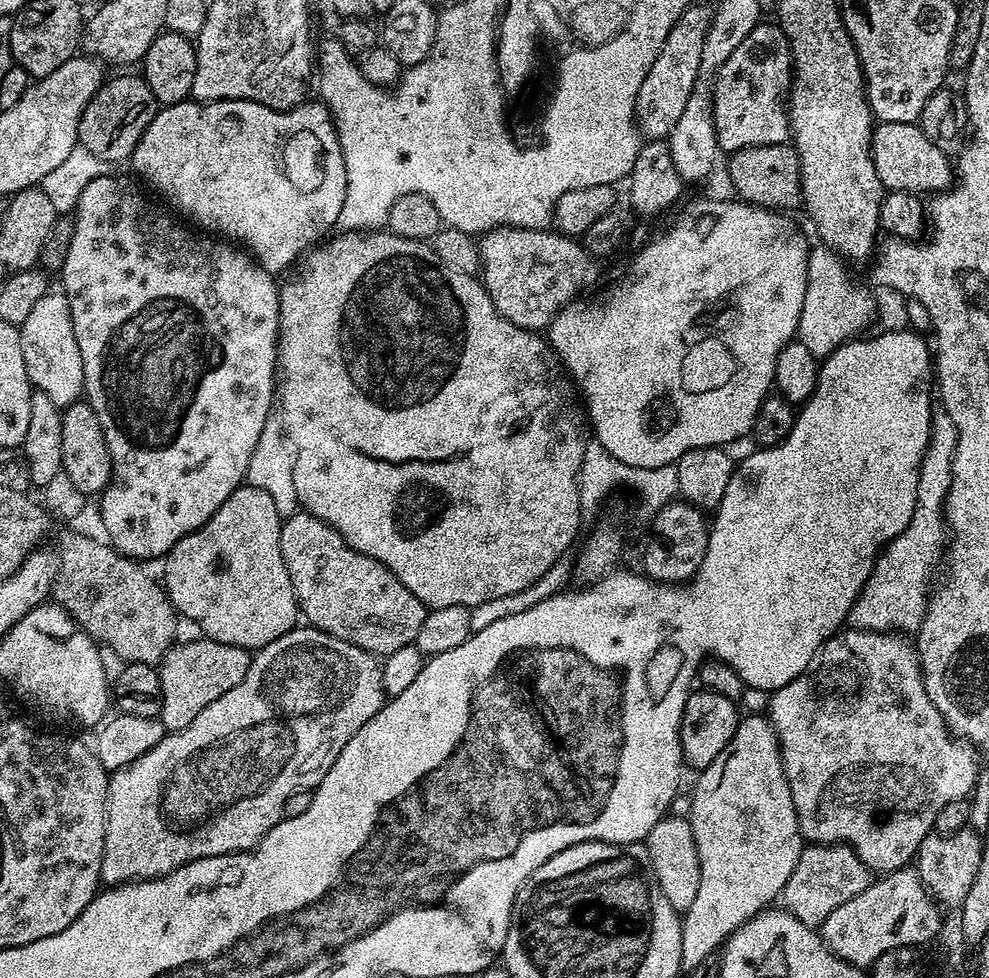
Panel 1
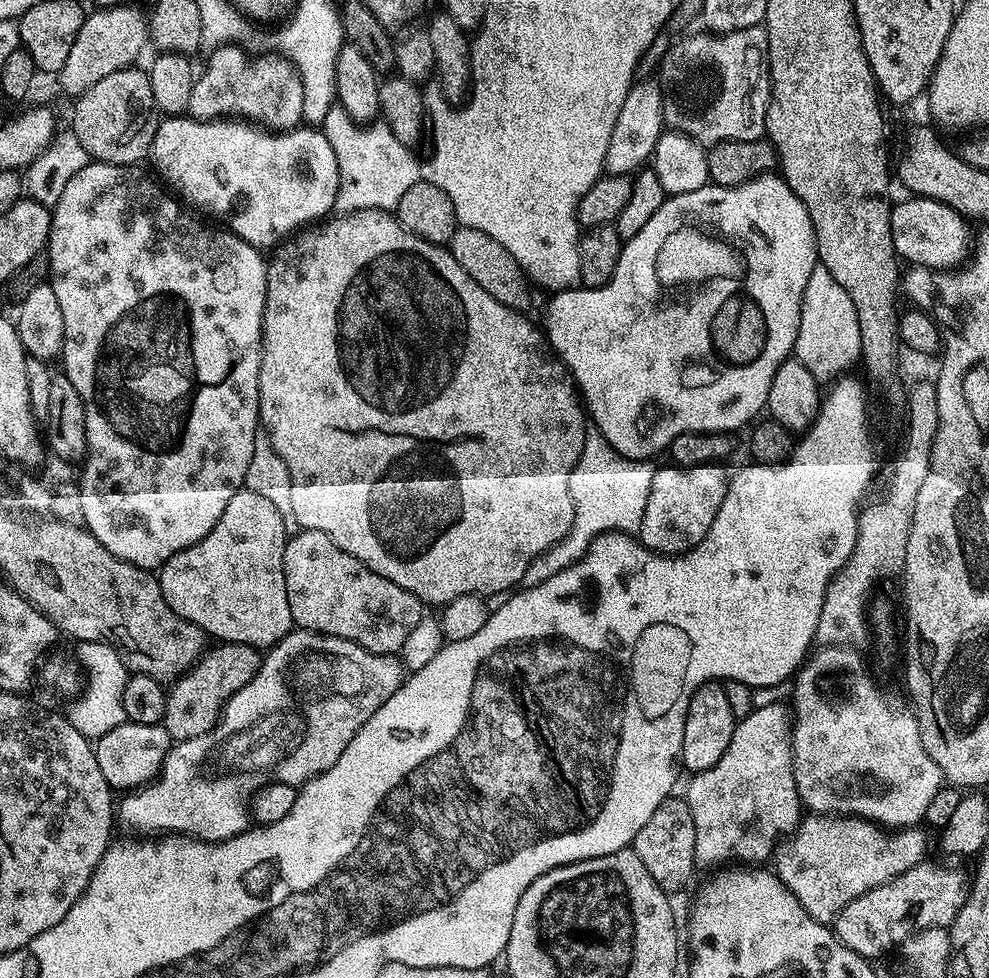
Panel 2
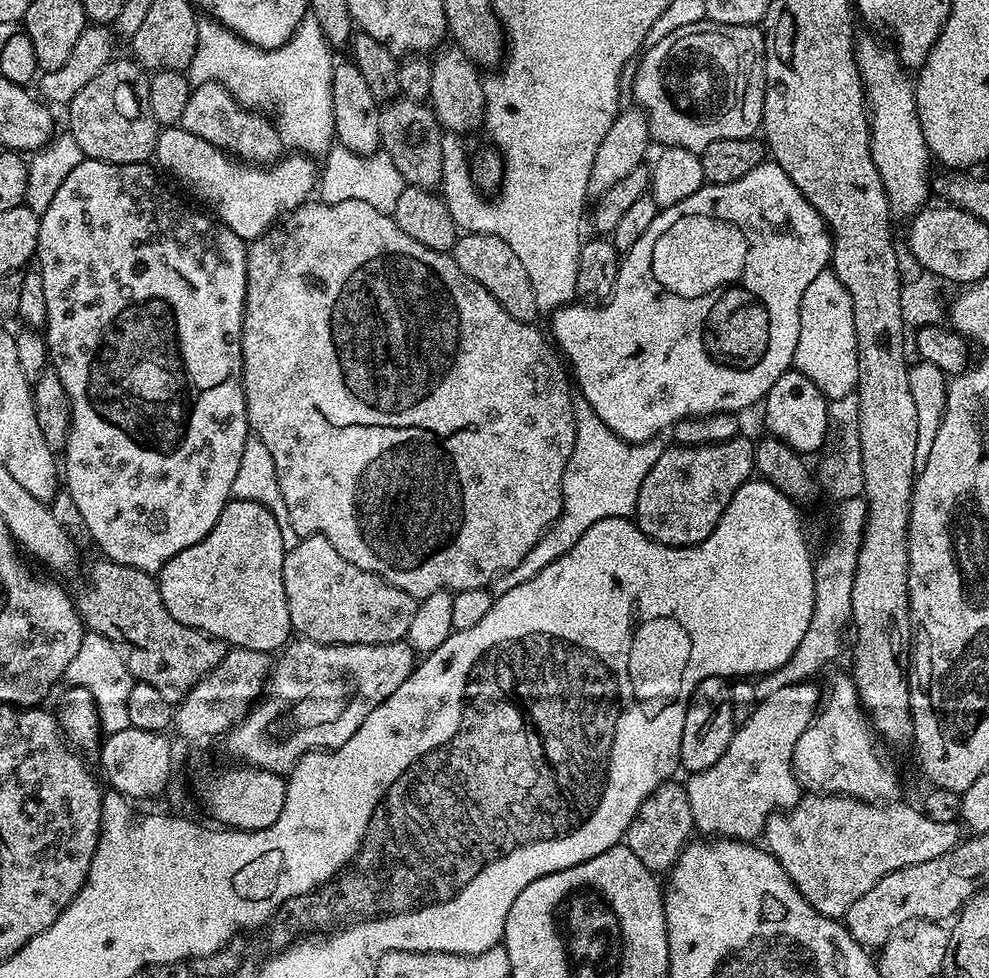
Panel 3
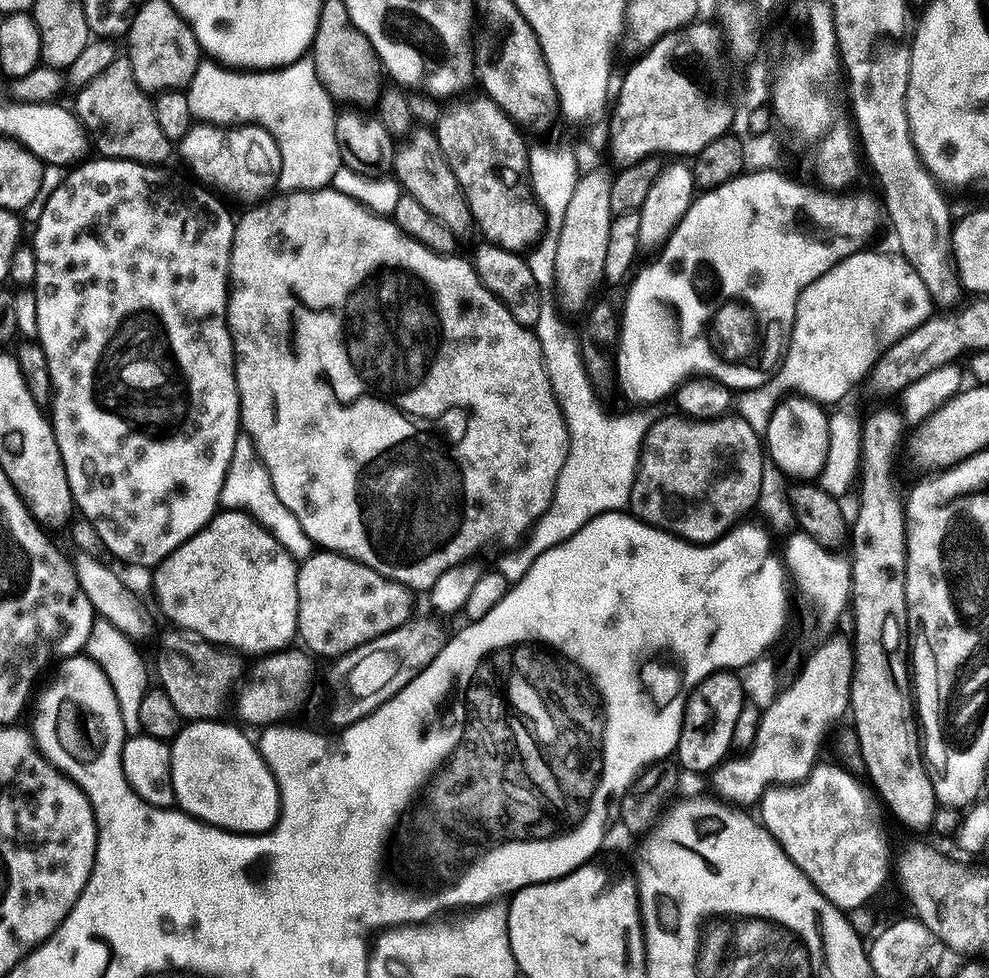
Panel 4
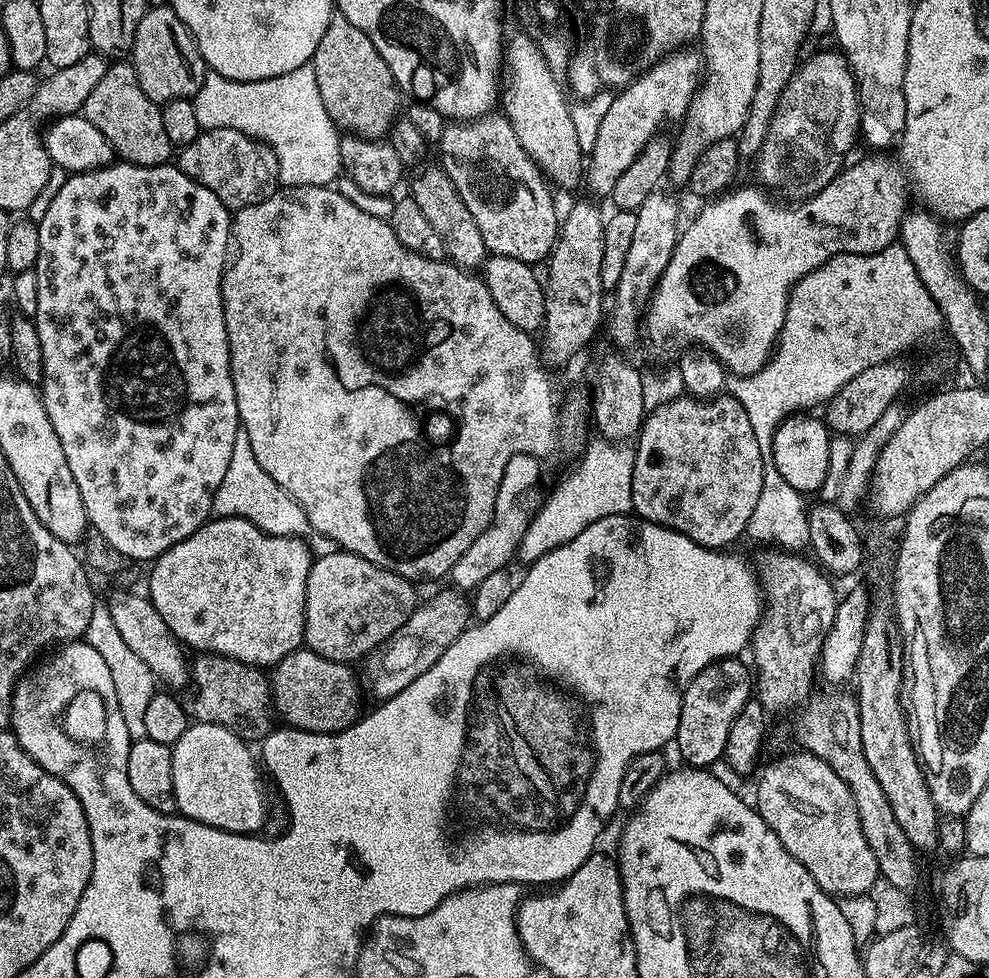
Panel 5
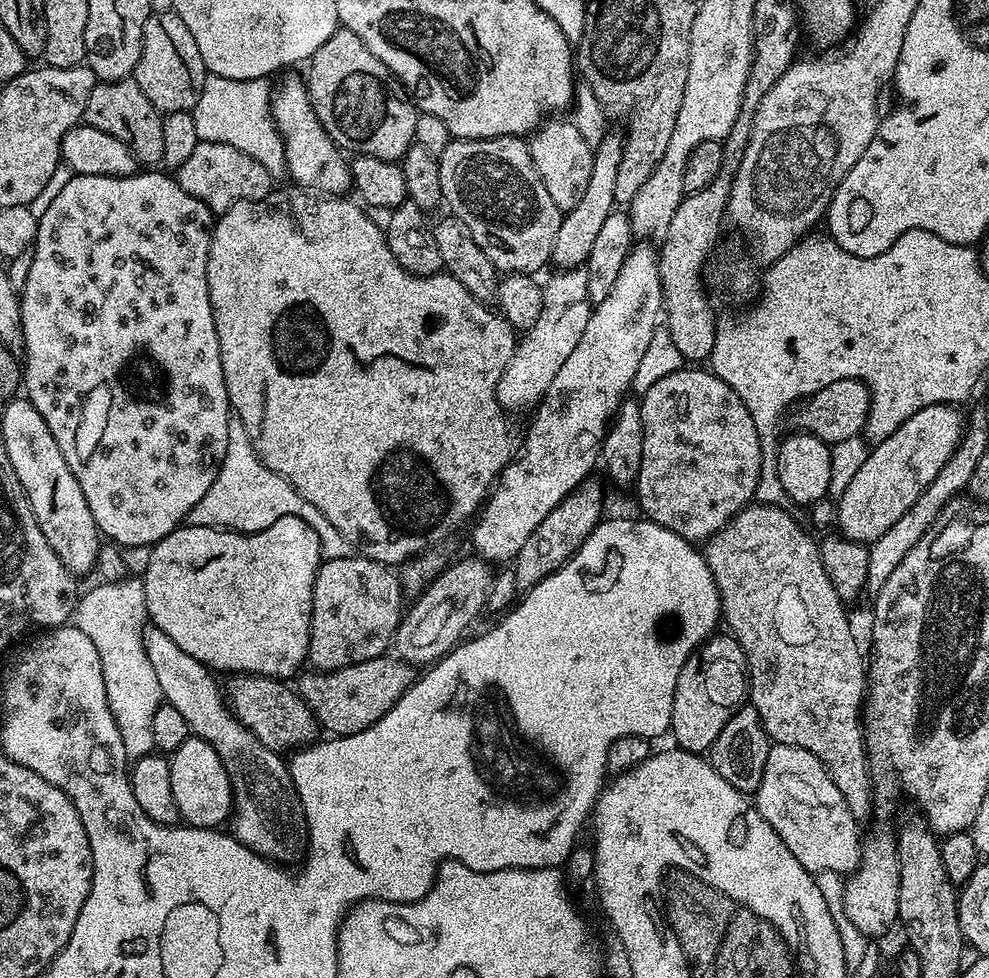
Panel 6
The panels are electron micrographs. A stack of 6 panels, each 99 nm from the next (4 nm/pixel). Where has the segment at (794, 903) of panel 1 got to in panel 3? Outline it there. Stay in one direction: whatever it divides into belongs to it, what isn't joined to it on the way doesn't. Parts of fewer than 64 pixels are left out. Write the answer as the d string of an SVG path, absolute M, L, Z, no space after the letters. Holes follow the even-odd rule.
M808 794L783 814L773 814L764 827L762 836L763 839L768 839L767 851L786 870L808 905L829 918L843 918L850 906L854 906L854 902L858 902L858 898L862 898L862 894L866 894L866 890L870 890L870 886L874 886L886 874L899 868L930 862L949 852L958 843L956 824L930 822L930 818L917 809L915 812L912 808L888 807L892 806L854 800L851 796Z

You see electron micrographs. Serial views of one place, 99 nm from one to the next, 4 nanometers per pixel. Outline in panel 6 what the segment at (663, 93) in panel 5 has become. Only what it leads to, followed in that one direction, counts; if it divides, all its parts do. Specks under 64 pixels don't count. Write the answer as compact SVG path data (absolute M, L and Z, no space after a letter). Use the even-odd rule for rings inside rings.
M607 134L602 138L601 145L594 149L594 170L590 172L590 186L586 186L582 202L578 202L578 206L574 206L574 210L570 210L561 219L558 234L554 238L551 263L556 264L557 269L578 268L587 261L600 228L606 223L608 215L614 211L614 186L618 182L618 162L622 162L623 149L623 139L614 134Z

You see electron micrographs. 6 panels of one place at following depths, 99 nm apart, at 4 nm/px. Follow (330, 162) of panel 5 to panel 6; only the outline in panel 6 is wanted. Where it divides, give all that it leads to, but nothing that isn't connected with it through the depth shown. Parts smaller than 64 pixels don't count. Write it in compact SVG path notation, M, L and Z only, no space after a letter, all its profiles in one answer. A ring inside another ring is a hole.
M205 75L202 94L198 94L198 102L192 107L191 114L194 126L198 129L198 138L206 142L226 142L226 146L234 146L234 150L242 150L242 154L250 154L274 178L283 177L288 171L284 139L272 119L270 103L270 84L263 80L231 80L222 76Z

